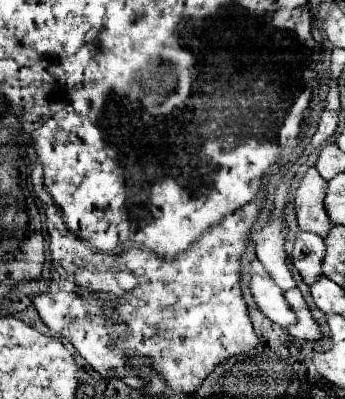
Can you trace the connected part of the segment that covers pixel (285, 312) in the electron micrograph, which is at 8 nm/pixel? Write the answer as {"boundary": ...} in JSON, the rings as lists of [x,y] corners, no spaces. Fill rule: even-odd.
{"boundary":[[[258,260],[252,262],[252,296],[264,316],[268,316],[272,322],[280,324],[284,330],[288,330],[290,324],[296,324],[298,318],[294,316],[294,310],[290,304],[286,304],[284,292],[274,284],[272,276],[262,268]]]}

